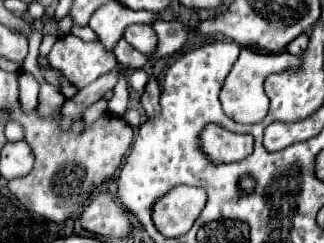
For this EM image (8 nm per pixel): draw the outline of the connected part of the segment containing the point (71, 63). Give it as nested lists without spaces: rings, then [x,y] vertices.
[[[71,33],[63,39],[57,39],[55,47],[47,55],[47,61],[51,67],[59,67],[65,79],[77,89],[83,89],[117,65],[115,55],[107,51],[103,43],[87,43]]]

